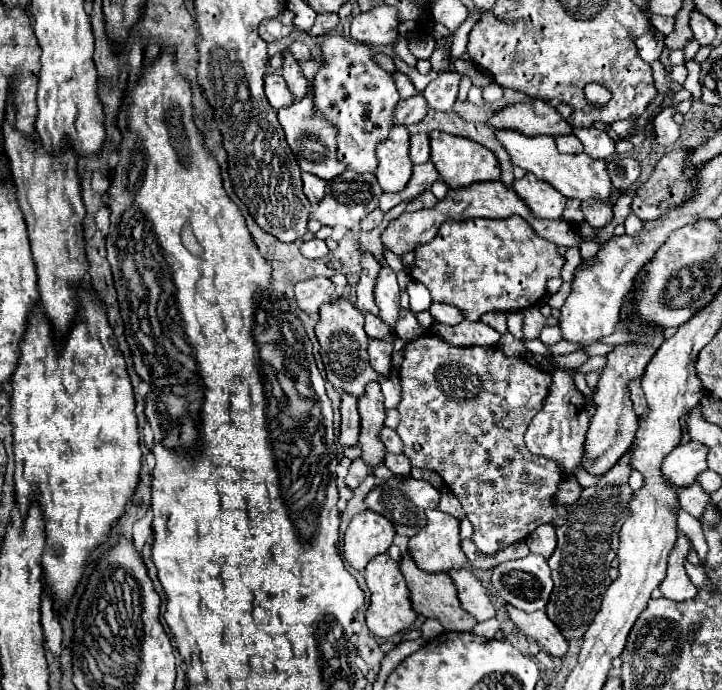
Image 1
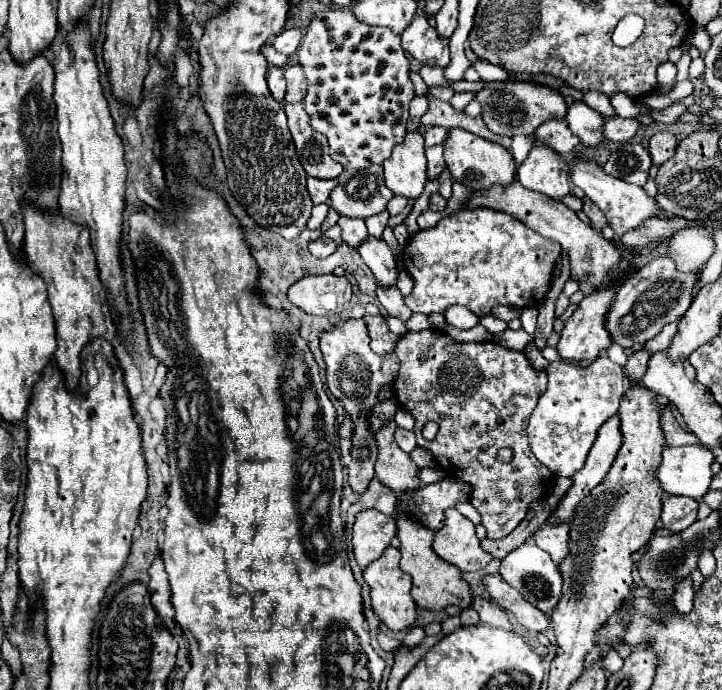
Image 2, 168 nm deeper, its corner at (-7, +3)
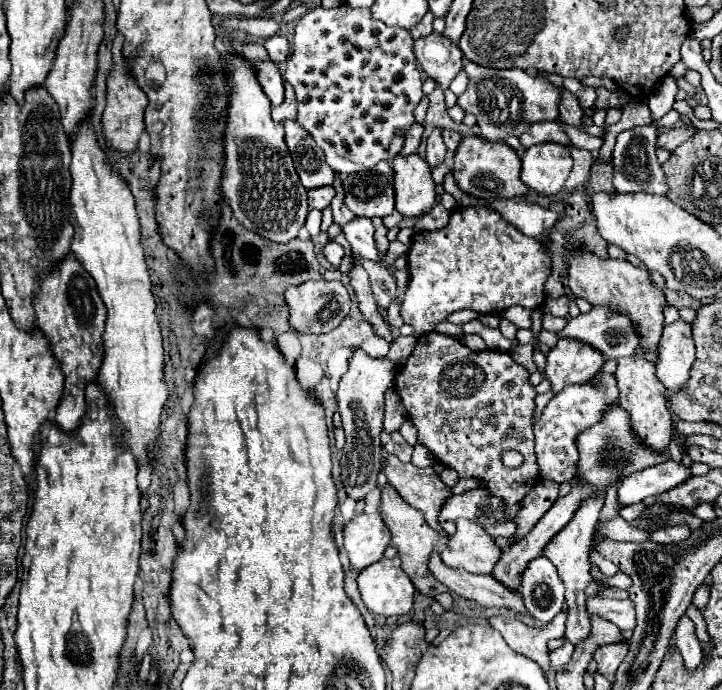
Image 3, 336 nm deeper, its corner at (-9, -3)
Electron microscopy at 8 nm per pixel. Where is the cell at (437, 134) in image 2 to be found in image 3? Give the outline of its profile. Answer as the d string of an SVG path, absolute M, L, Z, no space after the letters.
M443 130L443 142L445 142L445 146L449 150L449 156L451 156L457 150L459 142L461 142L461 134L453 132L453 130Z

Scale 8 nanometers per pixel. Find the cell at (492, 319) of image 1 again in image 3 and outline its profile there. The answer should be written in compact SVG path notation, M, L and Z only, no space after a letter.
M513 306L503 312L503 316L513 322L517 328L529 328L531 326L531 310L523 306Z

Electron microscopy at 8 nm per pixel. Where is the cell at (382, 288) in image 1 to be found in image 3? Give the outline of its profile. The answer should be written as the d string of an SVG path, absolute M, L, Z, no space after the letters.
M355 218L347 228L343 228L345 238L351 244L355 256L369 258L373 262L381 262L381 252L373 240L373 224L367 218Z

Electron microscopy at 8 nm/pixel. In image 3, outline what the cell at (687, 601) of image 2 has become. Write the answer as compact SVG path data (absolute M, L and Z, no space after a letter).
M689 618L679 620L679 626L675 630L675 646L685 656L683 660L687 662L687 668L695 668L695 664L701 660L701 646L697 640L695 624Z

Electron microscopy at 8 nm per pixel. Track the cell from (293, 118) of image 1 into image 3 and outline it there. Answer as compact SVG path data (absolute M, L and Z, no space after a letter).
M295 120L285 122L285 142L291 150L299 180L307 190L333 184L335 170L325 164L323 150L315 144L313 136Z

